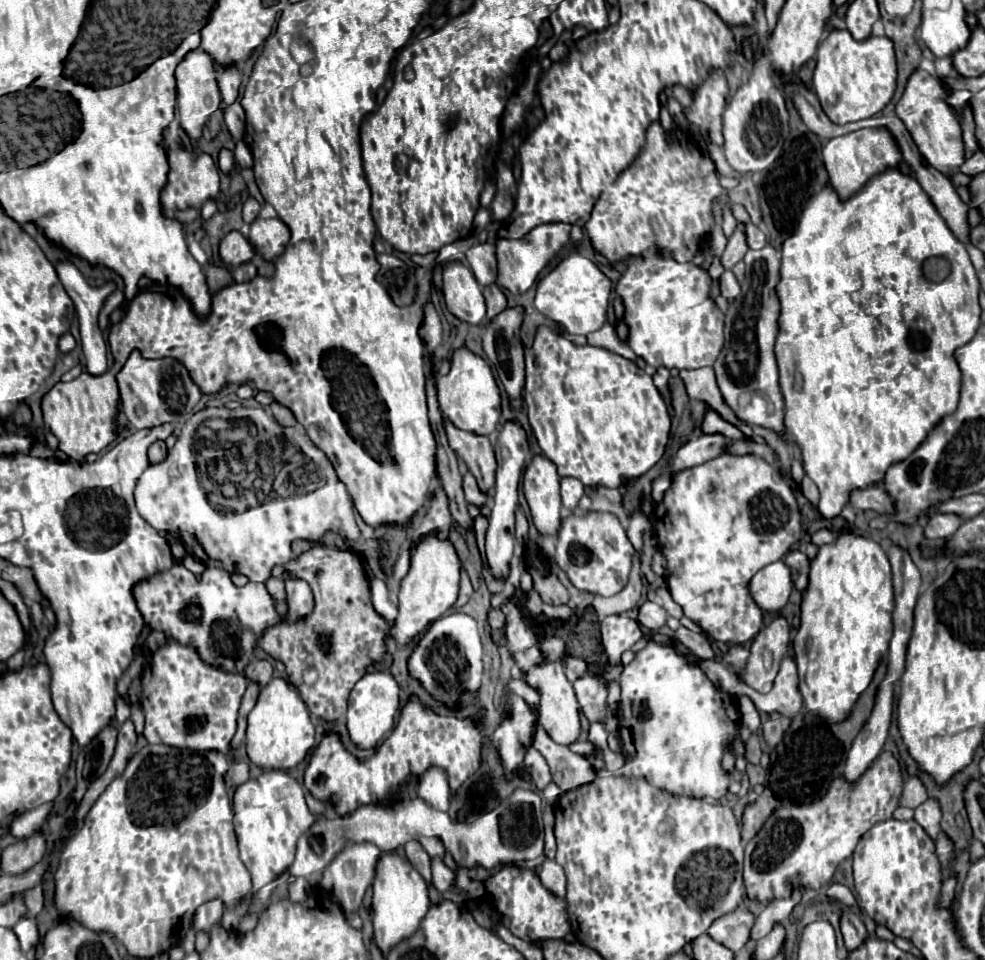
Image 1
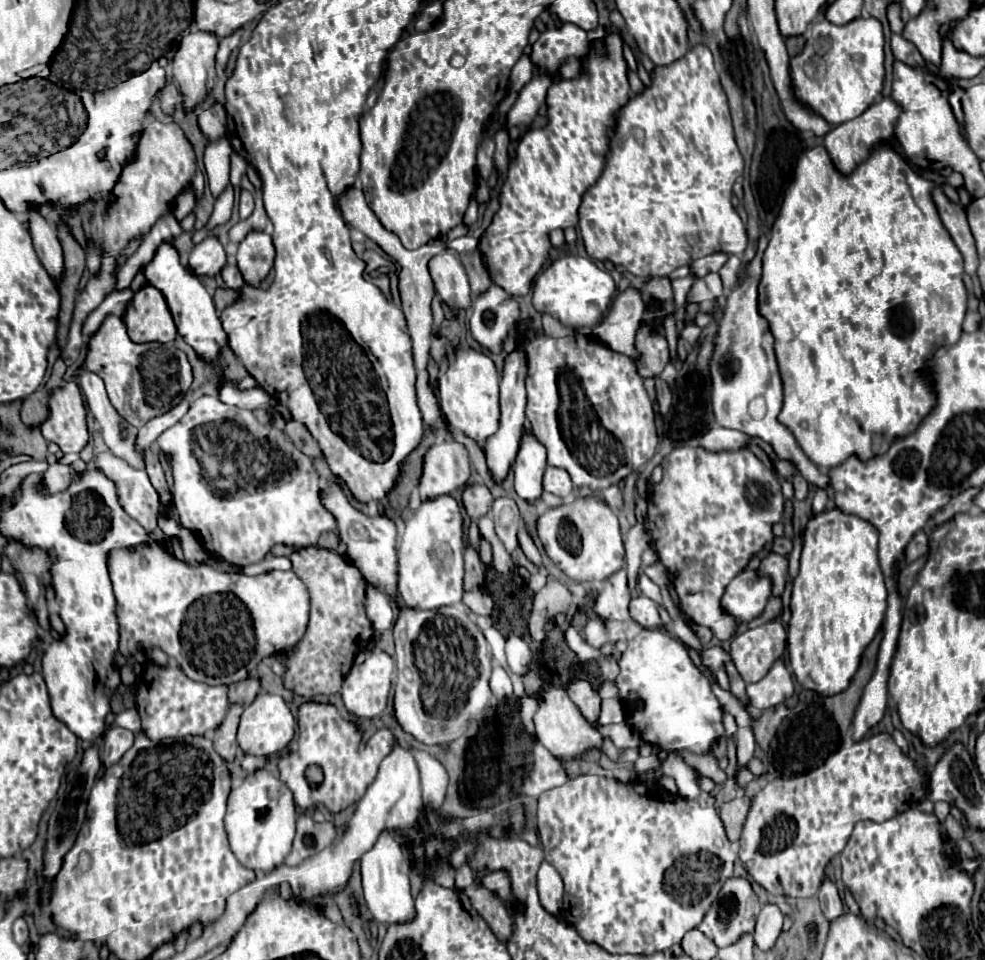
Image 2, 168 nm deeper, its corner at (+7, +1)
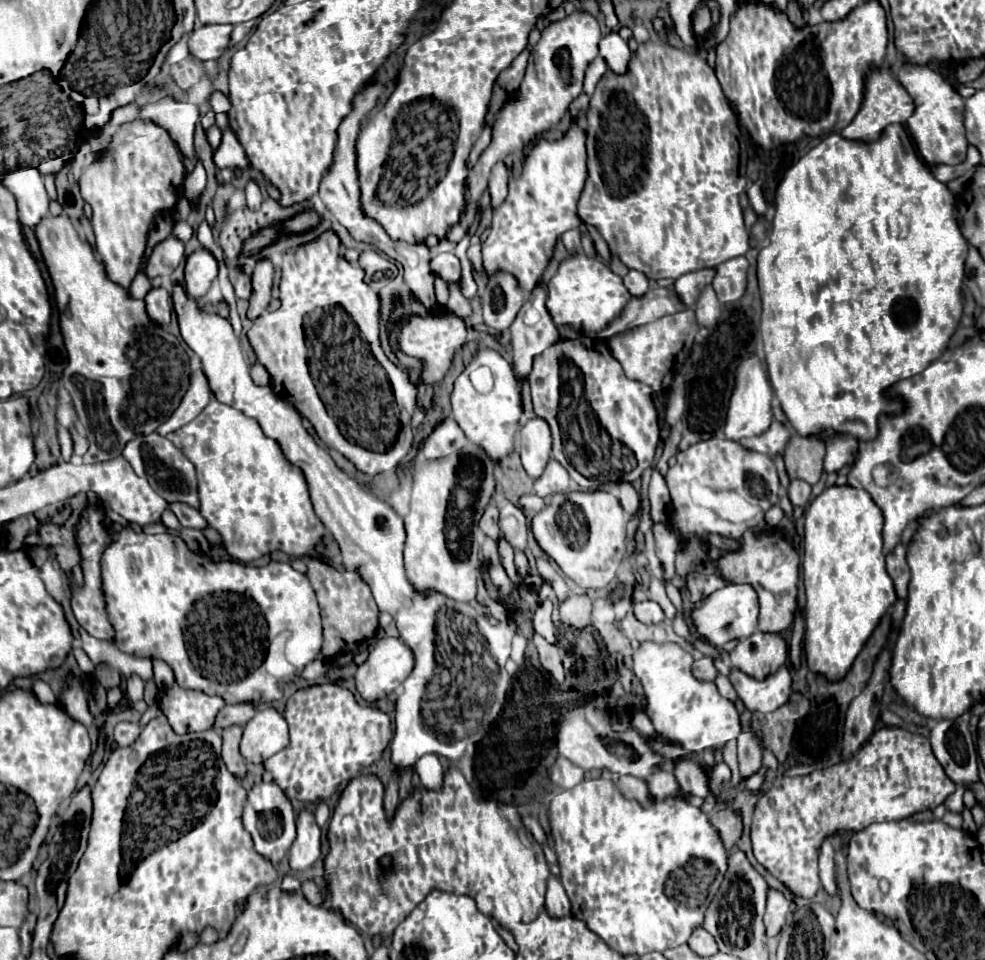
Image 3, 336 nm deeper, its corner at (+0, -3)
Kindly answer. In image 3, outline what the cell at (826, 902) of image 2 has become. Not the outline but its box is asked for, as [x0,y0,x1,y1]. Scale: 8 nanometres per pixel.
[820,839,838,895]

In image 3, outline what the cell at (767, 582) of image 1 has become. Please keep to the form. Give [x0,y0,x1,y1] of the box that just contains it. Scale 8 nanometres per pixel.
[692,585,758,647]

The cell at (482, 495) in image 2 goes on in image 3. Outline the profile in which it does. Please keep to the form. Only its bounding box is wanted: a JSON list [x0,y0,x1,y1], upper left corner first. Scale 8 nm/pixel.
[480,503,500,539]

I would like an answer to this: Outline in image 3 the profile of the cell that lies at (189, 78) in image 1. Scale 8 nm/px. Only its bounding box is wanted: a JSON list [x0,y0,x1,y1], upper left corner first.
[188,25,232,61]

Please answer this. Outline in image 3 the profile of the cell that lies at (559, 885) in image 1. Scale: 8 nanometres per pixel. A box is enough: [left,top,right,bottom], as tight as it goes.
[546,875,570,917]

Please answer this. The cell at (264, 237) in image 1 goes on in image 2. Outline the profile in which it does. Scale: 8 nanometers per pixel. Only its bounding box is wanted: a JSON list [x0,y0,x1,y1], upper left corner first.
[237,231,275,287]

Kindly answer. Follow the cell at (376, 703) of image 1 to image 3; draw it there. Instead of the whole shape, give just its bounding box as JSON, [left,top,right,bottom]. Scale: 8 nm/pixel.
[356,637,412,703]

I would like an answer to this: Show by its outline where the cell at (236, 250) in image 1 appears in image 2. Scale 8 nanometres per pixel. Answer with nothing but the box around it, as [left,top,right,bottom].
[189,237,225,277]

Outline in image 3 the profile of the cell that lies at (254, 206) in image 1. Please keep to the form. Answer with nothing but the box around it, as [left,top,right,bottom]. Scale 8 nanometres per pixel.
[246,181,262,211]

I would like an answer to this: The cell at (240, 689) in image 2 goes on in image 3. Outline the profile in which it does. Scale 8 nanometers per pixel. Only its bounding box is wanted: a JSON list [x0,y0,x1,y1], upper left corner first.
[214,703,256,729]

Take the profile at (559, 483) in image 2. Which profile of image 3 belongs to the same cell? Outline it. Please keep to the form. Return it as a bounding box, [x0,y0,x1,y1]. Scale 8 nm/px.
[534,459,570,497]

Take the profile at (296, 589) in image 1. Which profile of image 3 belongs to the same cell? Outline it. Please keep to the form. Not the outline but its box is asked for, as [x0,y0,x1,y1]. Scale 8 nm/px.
[100,529,322,703]

